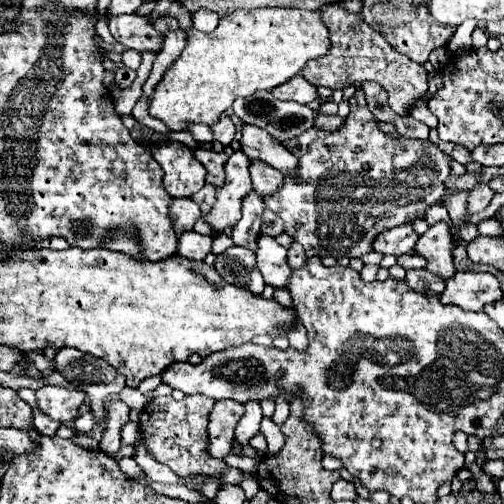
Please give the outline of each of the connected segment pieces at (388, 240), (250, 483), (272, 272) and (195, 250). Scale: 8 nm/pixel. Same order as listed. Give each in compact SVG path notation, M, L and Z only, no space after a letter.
M395 226L391 230L385 230L383 234L379 234L373 242L373 250L379 254L393 254L393 256L401 256L401 254L413 254L413 246L417 242L417 234L413 230L413 226Z
M255 473L245 474L245 478L243 479L240 486L244 490L245 495L248 498L248 500L256 495L260 487L255 477Z
M259 236L257 248L257 266L265 278L265 282L273 288L285 288L291 276L291 268L287 264L287 250L275 242L271 236Z
M183 232L177 244L177 250L181 256L189 260L205 260L205 256L211 252L211 236L203 236L197 232Z

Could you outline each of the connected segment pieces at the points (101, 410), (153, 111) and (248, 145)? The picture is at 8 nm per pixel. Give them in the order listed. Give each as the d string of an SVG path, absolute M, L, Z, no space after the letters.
M75 348L59 350L55 354L57 370L75 386L79 386L91 400L95 422L105 420L105 398L117 396L125 388L123 374L115 372L101 358L83 354Z
M259 8L259 10L233 10L221 16L219 26L211 34L185 30L187 46L175 64L163 74L161 82L155 86L149 114L167 124L171 132L189 130L189 124L215 124L219 114L229 110L239 96L251 96L257 90L273 90L285 84L289 78L297 76L307 60L325 56L331 42L329 32L323 26L319 12L315 10L279 10L279 8Z
M245 124L243 138L241 138L241 150L251 160L261 160L263 164L279 168L281 174L297 178L299 160L281 142L275 142L275 138L271 138L265 130Z

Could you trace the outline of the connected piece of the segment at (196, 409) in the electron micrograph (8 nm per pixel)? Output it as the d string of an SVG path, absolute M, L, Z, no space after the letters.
M159 396L149 402L141 412L141 436L151 456L181 478L219 476L225 470L225 462L207 454L207 414L213 404L215 402L207 396L185 396L183 400Z

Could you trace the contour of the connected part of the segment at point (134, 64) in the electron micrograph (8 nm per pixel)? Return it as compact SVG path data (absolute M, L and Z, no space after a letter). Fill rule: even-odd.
M128 49L122 54L122 62L126 67L137 70L141 63L141 54L136 50Z

